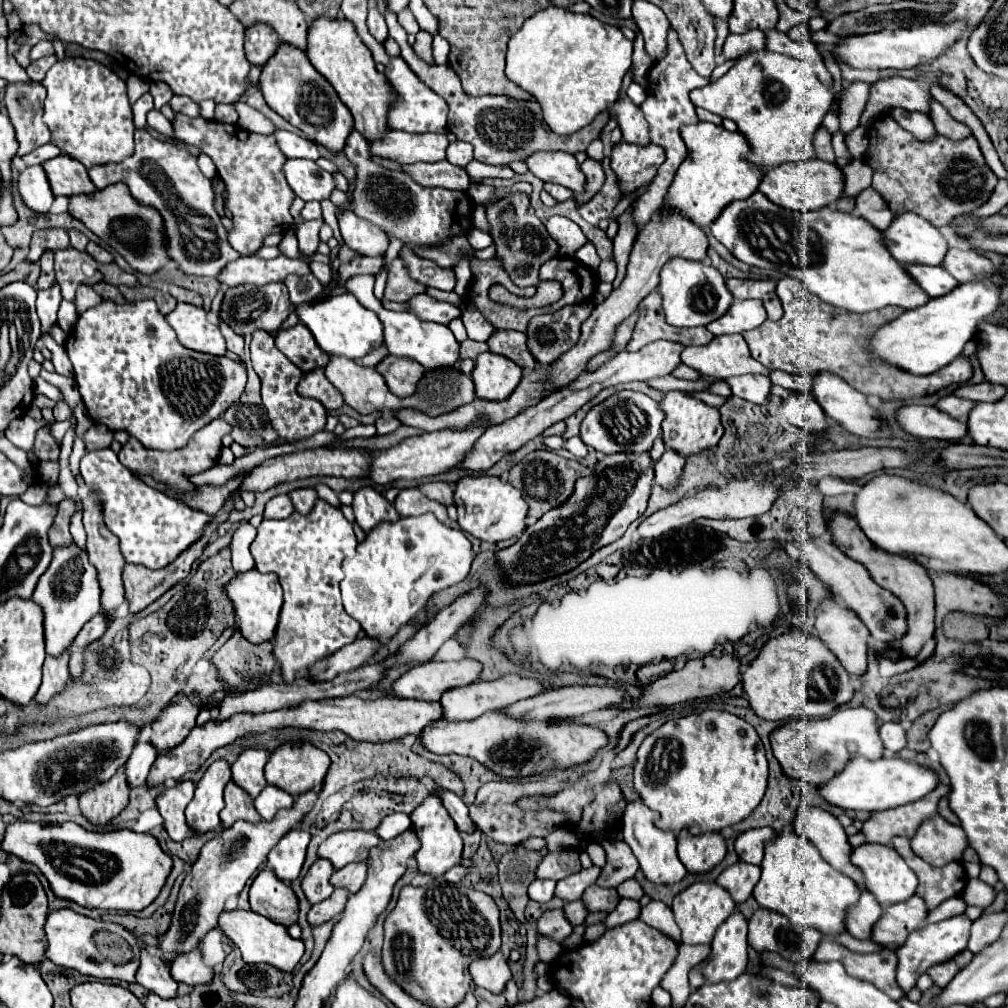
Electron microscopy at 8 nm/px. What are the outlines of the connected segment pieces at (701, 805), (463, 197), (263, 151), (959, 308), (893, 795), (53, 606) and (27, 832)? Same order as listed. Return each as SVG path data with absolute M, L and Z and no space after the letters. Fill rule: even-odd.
M723 710L689 714L665 722L643 740L637 752L633 786L643 798L645 806L661 814L659 826L663 826L665 830L679 832L681 828L689 828L693 834L723 830L725 826L733 826L747 818L747 814L751 814L761 802L767 788L765 748L755 728L735 714Z
M353 130L343 150L343 154L349 158L357 172L355 190L351 196L351 208L355 216L373 222L385 234L399 238L403 244L419 246L445 244L453 236L459 236L471 228L473 204L467 192L421 186L407 172L391 170L377 164L369 148L369 142L361 134L357 134L357 130Z
M175 114L173 118L175 138L197 146L205 152L217 166L219 178L225 182L227 200L225 208L235 216L233 230L227 232L229 244L243 256L253 254L261 248L267 234L284 233L294 226L294 218L289 214L289 206L295 198L291 188L283 178L283 152L275 146L273 136L251 134L233 124L223 124L217 120L189 118L185 114Z
M979 274L971 282L963 282L953 288L949 294L931 298L927 304L907 310L893 322L879 328L879 332L869 340L869 348L881 360L899 366L911 374L931 374L951 360L955 360L967 340L975 336L975 328L987 316L999 308L1001 286L991 280L987 274Z
M851 756L845 764L845 770L837 772L831 780L817 788L817 794L833 806L839 806L847 812L861 814L861 812L881 812L889 808L897 808L909 802L923 798L937 786L937 776L931 768L921 764L883 756L879 760L865 760L863 756Z
M71 542L69 546L55 546L53 560L45 570L43 578L39 578L33 598L43 606L47 654L61 654L75 640L83 624L101 610L99 578L95 566L89 562L87 552L75 542Z
M15 820L7 826L3 850L33 862L49 880L53 892L85 908L101 910L143 910L165 886L173 868L173 858L165 854L151 834L127 828L111 832L91 832L75 822L41 826Z

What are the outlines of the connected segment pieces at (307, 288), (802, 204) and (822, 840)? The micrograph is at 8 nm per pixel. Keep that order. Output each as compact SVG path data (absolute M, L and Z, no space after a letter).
M293 276L287 278L285 282L289 286L289 296L291 296L291 304L299 306L301 302L309 302L309 300L317 300L319 296L323 296L325 288L321 286L321 282L313 276Z
M819 158L807 160L807 162L785 162L773 168L767 168L759 190L775 204L789 208L789 210L799 210L799 212L811 212L829 206L837 198L843 196L843 186L845 178L843 172L837 164L833 162L823 162Z
M803 808L797 814L795 830L797 834L809 838L835 870L849 876L861 890L867 890L863 872L851 864L853 846L849 844L845 830L835 816L819 808Z

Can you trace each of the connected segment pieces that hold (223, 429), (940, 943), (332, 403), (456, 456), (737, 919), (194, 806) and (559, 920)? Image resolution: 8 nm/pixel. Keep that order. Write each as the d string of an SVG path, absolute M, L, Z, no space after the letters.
M217 418L215 422L209 422L207 426L203 426L201 430L197 430L189 438L187 446L183 446L179 450L173 450L173 452L161 452L161 450L145 448L145 446L139 444L139 440L129 438L127 444L119 452L119 460L129 470L145 474L145 476L151 476L157 482L163 482L167 486L167 496L175 498L175 500L181 500L185 494L195 492L195 488L197 488L189 478L195 476L195 474L199 474L199 472L203 472L203 470L207 470L207 468L211 468L211 466L215 466L219 450L221 450L221 438L225 434L229 434L229 432L231 432L231 426L225 420Z
M961 914L961 916L953 916L953 918L937 922L937 924L927 924L921 930L917 930L915 934L911 934L911 938L907 938L907 942L897 950L897 958L899 958L897 984L899 984L899 968L901 968L901 990L907 994L911 990L911 986L915 986L917 978L921 974L925 974L931 966L935 966L939 962L947 962L947 958L953 958L955 954L965 950L971 924L973 922L965 914Z
M315 368L303 376L299 382L297 392L301 396L314 398L320 401L328 411L336 410L344 404L339 390L325 378L323 368Z
M481 414L471 426L465 428L445 428L437 432L425 432L421 436L411 436L399 442L397 446L389 450L381 450L375 454L375 460L371 464L371 480L377 484L387 484L391 480L413 480L413 478L423 478L423 476L433 476L439 472L445 472L453 466L457 466L477 444L477 440L483 436L483 432L489 428L489 420L485 414Z
M735 910L715 932L711 960L703 968L707 982L735 980L747 968L747 918Z
M215 760L197 782L195 798L185 810L187 824L195 832L207 832L221 824L219 812L223 810L223 788L231 780L231 764L227 760Z
M563 908L557 910L545 910L541 914L541 918L537 920L537 930L539 934L547 934L549 938L555 938L557 942L561 942L563 938L567 938L573 930L571 922L565 916Z

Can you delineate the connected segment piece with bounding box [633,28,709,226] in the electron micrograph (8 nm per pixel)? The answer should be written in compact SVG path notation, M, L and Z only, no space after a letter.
M669 28L669 34L667 34L667 52L665 52L665 56L661 60L657 60L651 66L651 70L647 74L647 98L641 104L645 120L649 122L651 142L663 146L665 152L667 152L667 158L659 166L657 176L655 176L653 184L649 186L649 190L645 194L641 194L635 200L635 204L633 204L633 208L635 208L635 224L637 226L639 226L639 222L645 222L647 218L651 218L651 214L659 208L659 204L663 204L667 188L673 182L675 170L687 158L687 146L685 146L685 142L681 138L681 126L683 124L697 124L699 122L697 112L695 112L695 104L691 102L689 92L693 88L697 88L697 86L705 86L705 84L709 84L709 80L705 80L703 76L695 74L695 70L691 70L691 64L685 58L685 52L683 52L683 46L679 42L677 32L673 28Z

